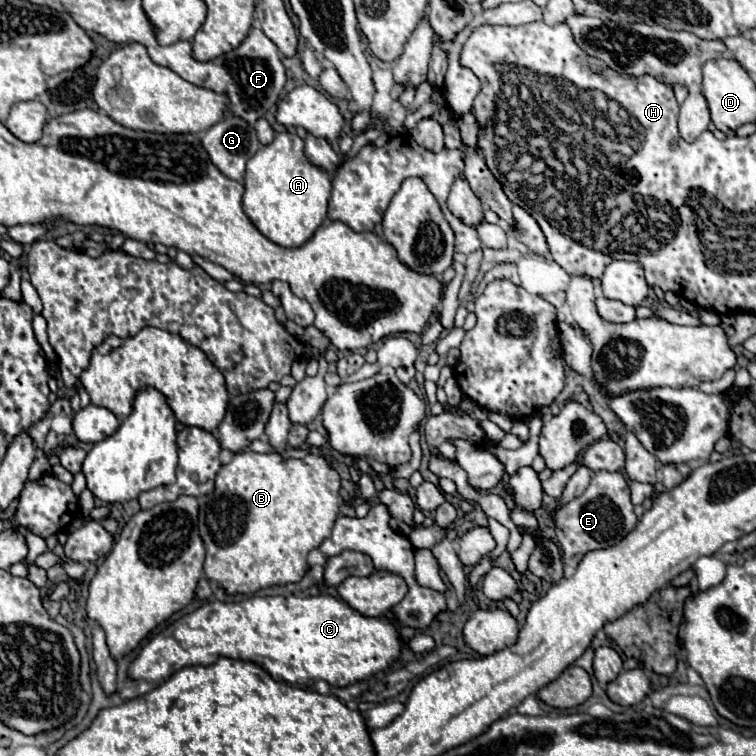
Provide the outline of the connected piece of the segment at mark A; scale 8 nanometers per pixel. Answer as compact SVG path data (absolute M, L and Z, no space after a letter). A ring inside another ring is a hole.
M280 132L272 144L262 146L256 156L252 156L246 164L246 178L244 178L244 198L242 198L242 206L246 216L252 220L252 224L274 244L284 246L284 248L298 248L304 242L308 242L316 228L322 224L322 220L328 214L328 200L330 200L330 190L332 184L328 180L328 174L322 172L320 168L312 166L306 158L304 158L304 142L300 136L296 136L294 132Z

